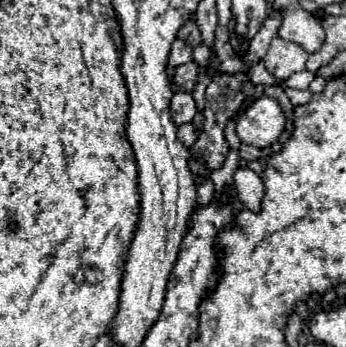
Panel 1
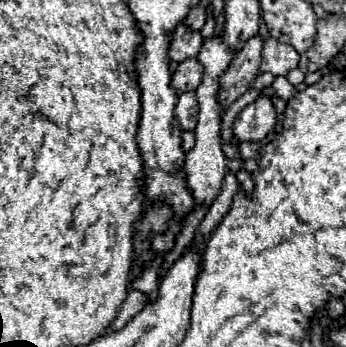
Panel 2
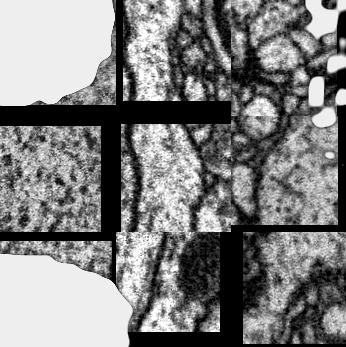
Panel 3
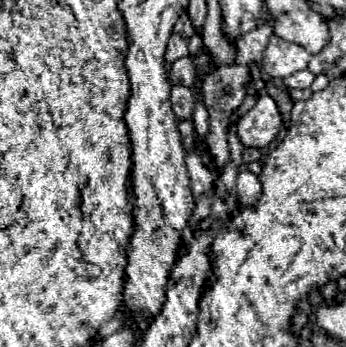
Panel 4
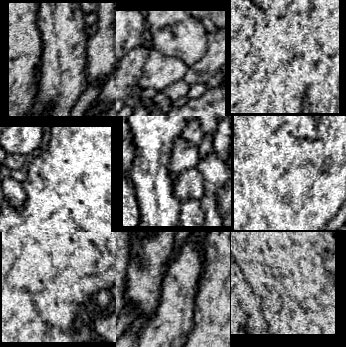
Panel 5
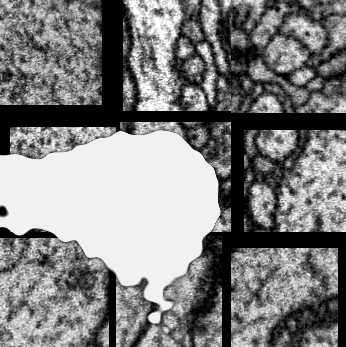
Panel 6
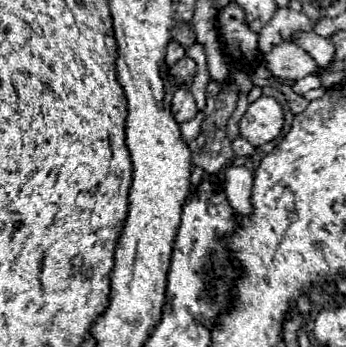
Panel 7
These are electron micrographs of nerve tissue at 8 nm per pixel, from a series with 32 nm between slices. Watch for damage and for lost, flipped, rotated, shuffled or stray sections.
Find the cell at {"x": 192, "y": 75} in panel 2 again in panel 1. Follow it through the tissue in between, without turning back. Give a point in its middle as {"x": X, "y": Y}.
{"x": 185, "y": 79}

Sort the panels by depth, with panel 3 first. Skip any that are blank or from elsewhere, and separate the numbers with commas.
3, 7, 6, 1, 4, 5, 2

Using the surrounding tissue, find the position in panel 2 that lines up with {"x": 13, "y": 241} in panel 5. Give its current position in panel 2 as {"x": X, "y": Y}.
{"x": 236, "y": 252}

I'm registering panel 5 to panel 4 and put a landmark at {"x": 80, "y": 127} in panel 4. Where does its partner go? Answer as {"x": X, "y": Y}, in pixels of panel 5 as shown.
{"x": 304, "y": 20}

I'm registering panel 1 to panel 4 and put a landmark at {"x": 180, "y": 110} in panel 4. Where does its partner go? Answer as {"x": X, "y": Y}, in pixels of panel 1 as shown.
{"x": 180, "y": 118}

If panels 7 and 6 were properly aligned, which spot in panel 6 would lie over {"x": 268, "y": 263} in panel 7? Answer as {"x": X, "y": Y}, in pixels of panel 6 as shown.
{"x": 263, "y": 283}

